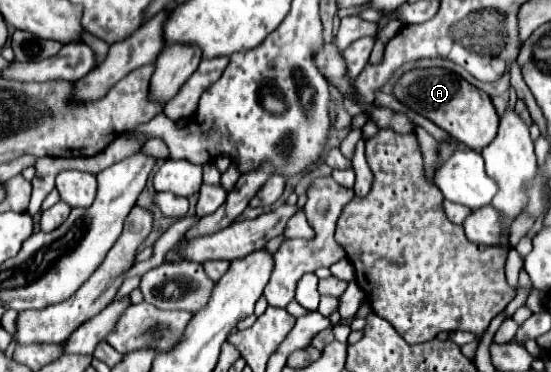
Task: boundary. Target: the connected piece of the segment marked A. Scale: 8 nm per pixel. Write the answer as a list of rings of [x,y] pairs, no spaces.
[[[431,67],[405,71],[393,83],[393,95],[407,109],[427,117],[437,127],[445,129],[453,139],[465,143],[469,149],[481,151],[497,135],[499,115],[491,103],[491,97],[449,69]]]

